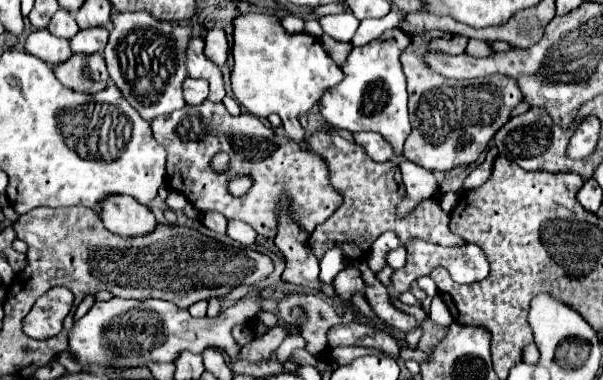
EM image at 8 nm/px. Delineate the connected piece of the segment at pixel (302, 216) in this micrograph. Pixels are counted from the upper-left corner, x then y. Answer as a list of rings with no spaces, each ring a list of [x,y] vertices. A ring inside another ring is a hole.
[[[204,100],[200,106],[184,106],[168,116],[158,116],[150,126],[154,138],[168,152],[168,186],[184,194],[198,212],[214,210],[224,214],[228,220],[244,220],[260,236],[274,238],[278,232],[282,198],[288,198],[290,218],[306,232],[312,232],[342,204],[342,196],[328,180],[324,160],[290,138],[278,136],[250,112],[230,116],[222,102],[214,104]],[[220,150],[228,152],[232,158],[228,174],[214,174],[210,168],[212,156]],[[236,176],[252,178],[252,186],[244,196],[232,196],[228,192],[228,184]]]

